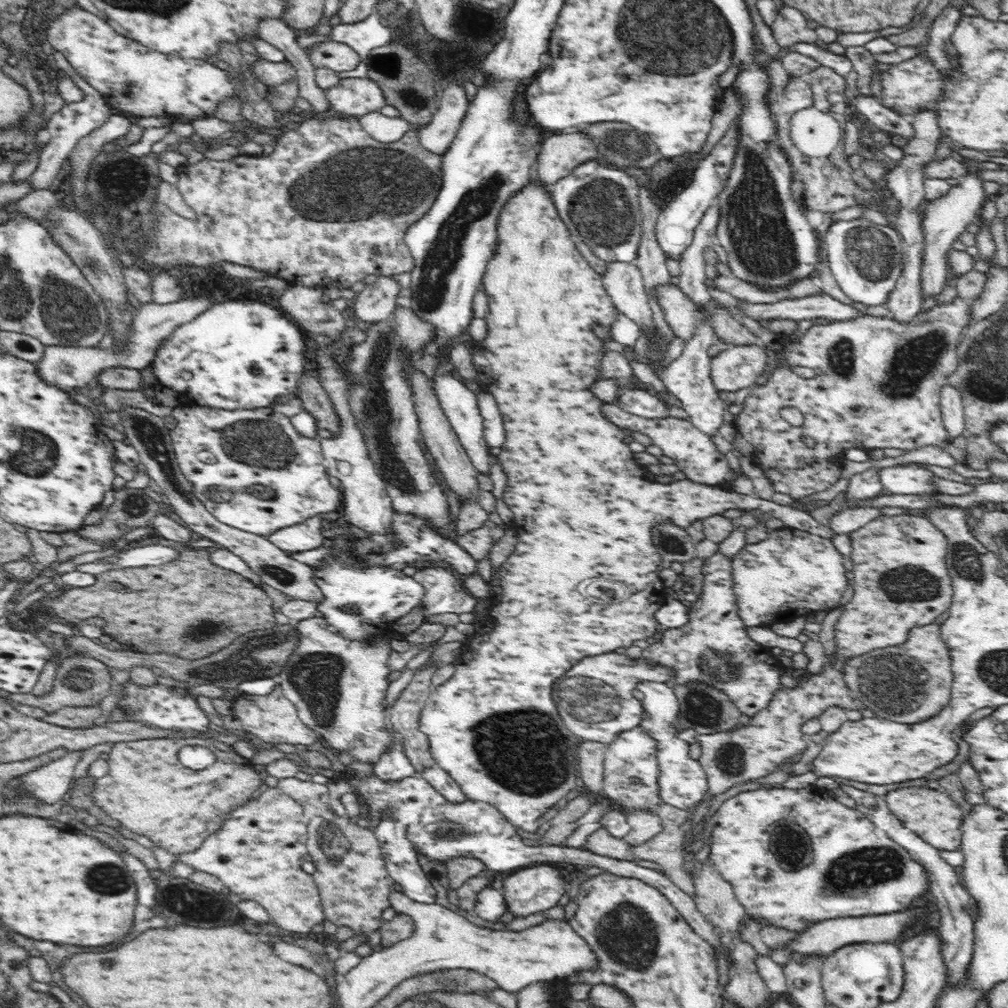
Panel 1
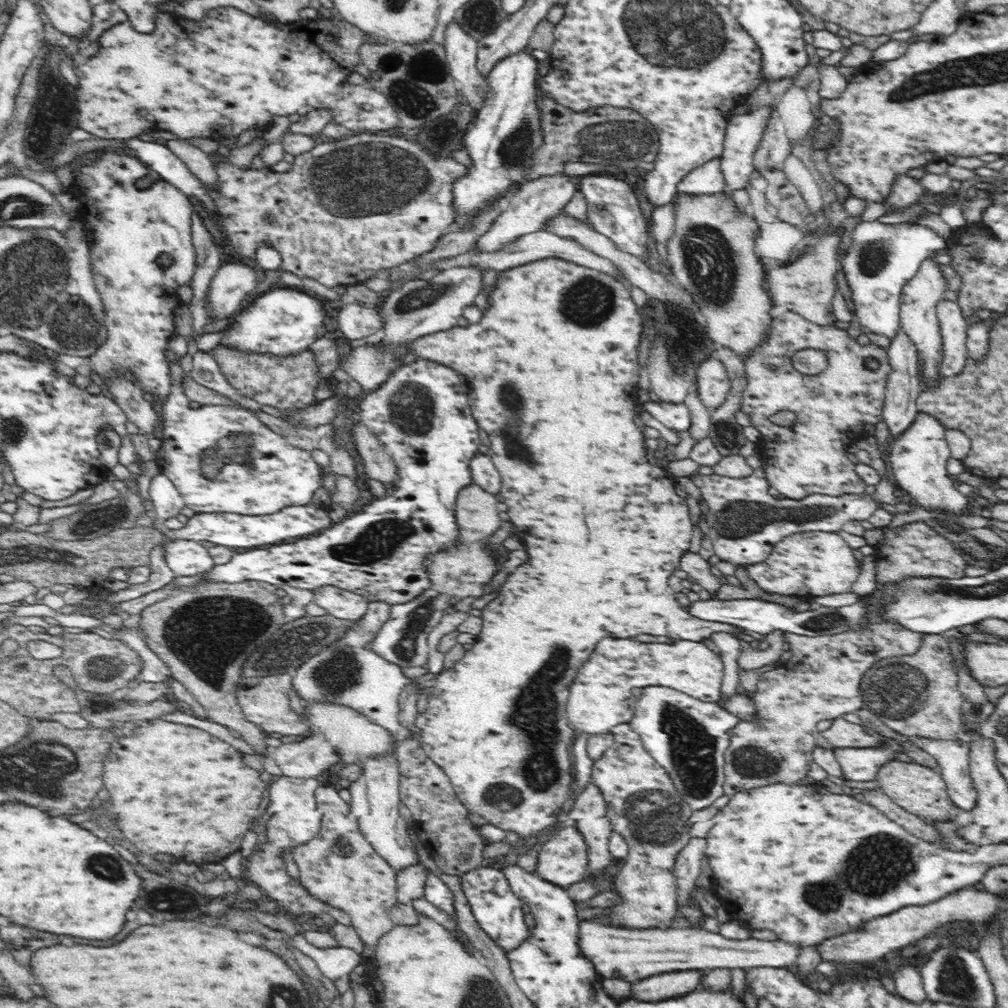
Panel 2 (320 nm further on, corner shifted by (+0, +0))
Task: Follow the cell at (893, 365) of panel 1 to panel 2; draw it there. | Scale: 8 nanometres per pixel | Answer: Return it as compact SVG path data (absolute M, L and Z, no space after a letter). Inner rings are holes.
M786 311L772 320L769 332L766 332L764 342L745 358L747 385L740 404L740 410L750 416L752 426L761 432L761 438L756 446L759 449L769 486L784 494L785 498L802 500L812 494L826 496L842 496L857 494L862 496L866 492L866 482L856 473L855 464L848 459L848 446L852 441L863 438L866 432L864 425L876 425L883 420L883 406L888 375L891 366L887 352L878 346L862 346L852 340L844 329L837 326L818 326L812 321L794 311ZM806 349L818 349L826 353L826 370L818 375L799 373L792 364L793 358L799 356ZM875 358L878 370L866 368L866 360ZM776 412L794 412L796 424L789 428L777 426L770 418Z

